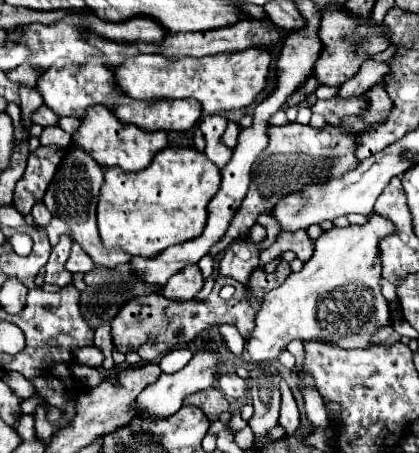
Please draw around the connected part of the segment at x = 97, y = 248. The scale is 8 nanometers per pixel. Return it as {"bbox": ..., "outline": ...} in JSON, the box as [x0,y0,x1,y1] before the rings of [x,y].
{"bbox":[43,143,131,267],"outline":[[[71,143],[71,147],[65,151],[63,161],[53,177],[53,181],[47,187],[47,193],[43,197],[45,207],[51,211],[53,217],[59,217],[63,223],[69,225],[73,241],[83,247],[83,251],[93,259],[97,267],[119,267],[131,259],[129,253],[119,253],[119,251],[105,251],[99,233],[97,233],[97,221],[95,221],[95,209],[97,209],[97,199],[99,199],[99,189],[103,185],[105,173],[103,167],[79,145]]]}

